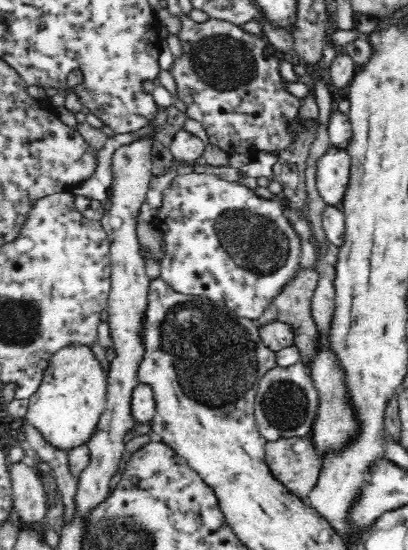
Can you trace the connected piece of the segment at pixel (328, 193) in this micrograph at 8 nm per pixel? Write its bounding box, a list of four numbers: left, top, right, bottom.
[316,144,350,205]

